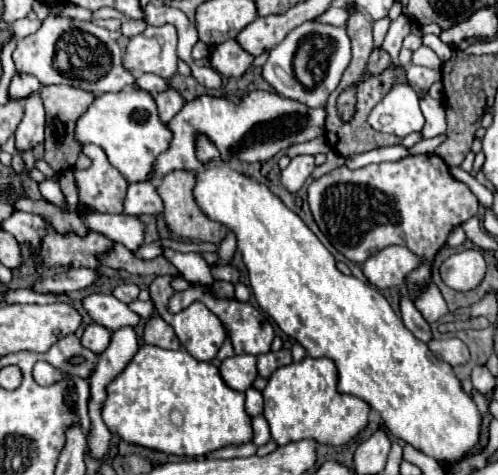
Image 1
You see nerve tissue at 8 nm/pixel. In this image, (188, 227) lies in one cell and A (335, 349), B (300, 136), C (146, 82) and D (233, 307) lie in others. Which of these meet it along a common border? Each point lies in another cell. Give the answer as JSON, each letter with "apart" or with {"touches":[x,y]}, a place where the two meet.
{"A":{"touches":[203,211]},"B":{"touches":[178,169]},"C":"apart","D":"apart"}

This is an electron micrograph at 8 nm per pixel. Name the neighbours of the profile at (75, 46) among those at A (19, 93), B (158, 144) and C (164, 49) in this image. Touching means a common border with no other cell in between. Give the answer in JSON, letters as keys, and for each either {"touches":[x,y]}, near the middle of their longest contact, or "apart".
{"A":{"touches":[32,75]},"B":{"touches":[120,89]},"C":{"touches":[123,62]}}

